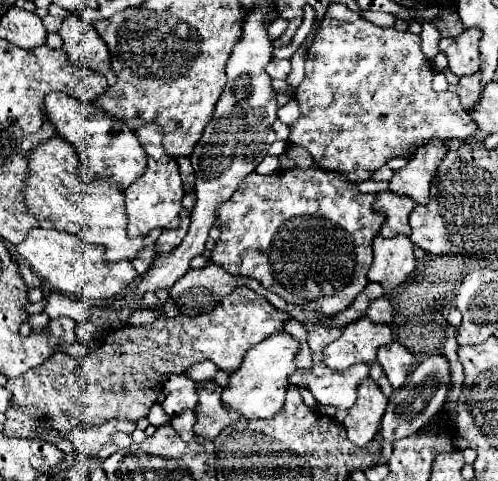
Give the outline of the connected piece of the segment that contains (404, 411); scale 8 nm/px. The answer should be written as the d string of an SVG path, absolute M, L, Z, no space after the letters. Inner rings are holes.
M429 355L427 359L423 359L417 365L417 369L407 377L405 385L395 389L393 395L389 397L389 405L381 419L381 429L379 429L381 443L395 445L399 439L417 433L433 415L437 415L443 409L447 397L447 383L449 383L447 361L441 355Z

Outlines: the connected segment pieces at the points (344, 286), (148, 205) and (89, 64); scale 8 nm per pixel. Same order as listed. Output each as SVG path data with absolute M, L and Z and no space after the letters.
M297 167L291 171L277 171L273 175L251 173L239 185L239 191L229 199L229 203L219 207L217 217L221 237L211 251L213 263L233 275L253 277L287 303L321 315L337 315L345 311L365 289L369 283L367 271L373 261L371 241L383 223L383 215L371 211L371 195L360 192L355 185L319 167Z
M145 123L145 125L137 127L133 133L147 153L147 169L135 183L131 183L125 189L127 233L131 237L139 237L139 235L147 235L149 231L153 231L157 227L175 229L179 225L179 213L183 211L183 207L181 207L183 185L181 185L181 175L177 171L177 161L163 151L163 145L161 145L163 131L159 125Z
M71 13L63 19L59 35L63 39L63 51L75 65L105 75L109 85L117 83L111 69L111 53L91 23L85 23Z

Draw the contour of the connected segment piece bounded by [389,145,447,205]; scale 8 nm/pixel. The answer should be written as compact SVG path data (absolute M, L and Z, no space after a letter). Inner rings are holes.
M423 145L415 151L403 169L397 169L389 181L389 191L411 197L417 205L427 205L431 179L437 173L439 163L447 155L447 149L431 151L431 145Z

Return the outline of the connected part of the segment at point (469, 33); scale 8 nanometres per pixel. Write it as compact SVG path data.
M479 27L465 29L463 35L455 37L453 43L447 47L445 55L449 59L449 69L455 75L463 77L479 71L479 49L477 49L479 35L481 35Z

